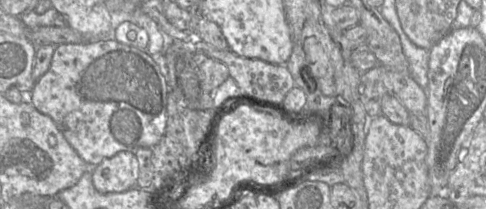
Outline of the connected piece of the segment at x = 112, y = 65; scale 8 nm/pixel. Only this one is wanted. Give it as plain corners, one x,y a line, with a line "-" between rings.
108,37
55,48
47,72
32,89
31,103
55,122
90,166
119,152
152,148
165,134
167,84
159,65
143,50

